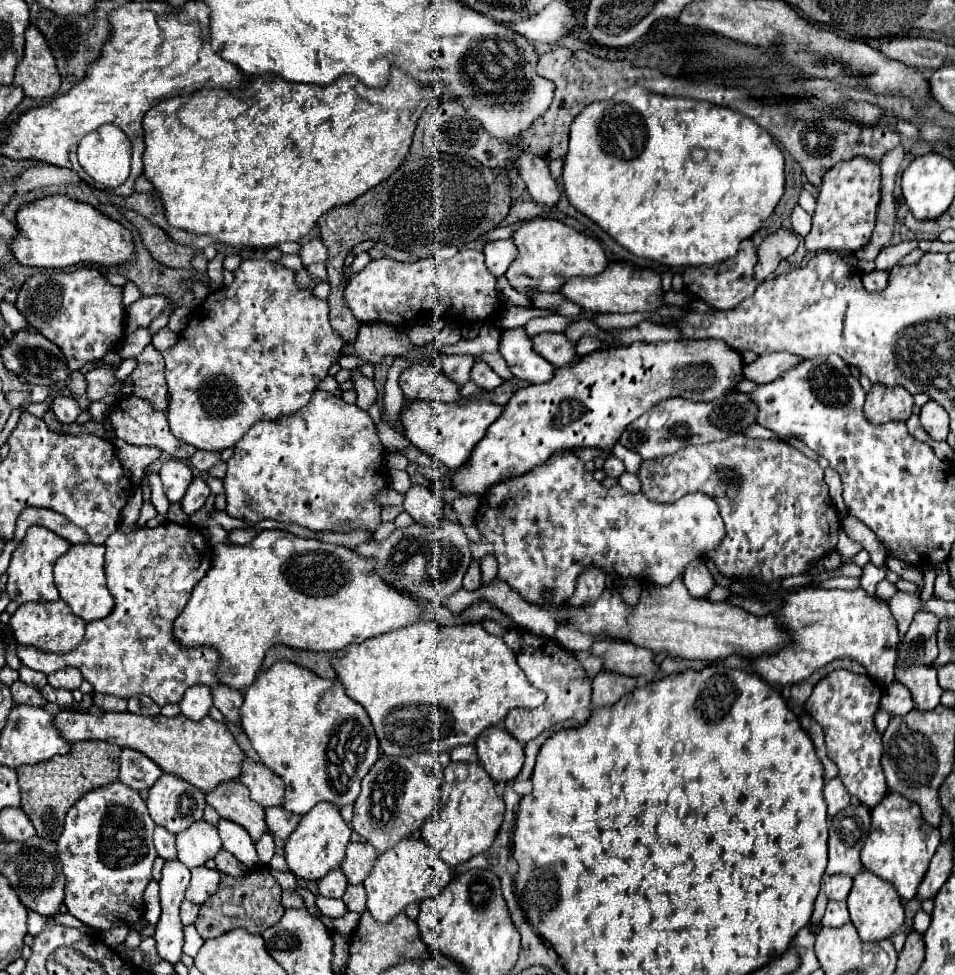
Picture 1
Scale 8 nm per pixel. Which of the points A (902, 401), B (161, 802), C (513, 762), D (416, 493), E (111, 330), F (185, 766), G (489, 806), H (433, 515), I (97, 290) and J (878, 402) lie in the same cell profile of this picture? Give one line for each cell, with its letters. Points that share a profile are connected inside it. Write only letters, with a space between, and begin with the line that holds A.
A J
B
C
D H
E I
F
G

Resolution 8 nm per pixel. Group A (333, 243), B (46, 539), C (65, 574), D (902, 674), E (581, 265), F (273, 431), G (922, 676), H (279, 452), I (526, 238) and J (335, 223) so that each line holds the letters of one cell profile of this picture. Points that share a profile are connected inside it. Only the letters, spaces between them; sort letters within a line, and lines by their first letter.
A J
B
C
D G
E I
F H

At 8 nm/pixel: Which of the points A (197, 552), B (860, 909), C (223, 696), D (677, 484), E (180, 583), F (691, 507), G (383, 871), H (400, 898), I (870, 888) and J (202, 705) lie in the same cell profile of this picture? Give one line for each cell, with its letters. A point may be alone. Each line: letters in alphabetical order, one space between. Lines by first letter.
A E
B I
C
D
F
G H
J

